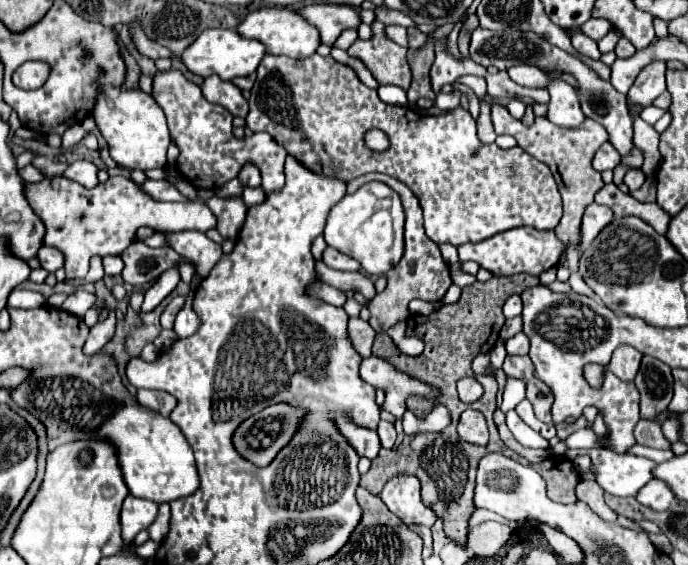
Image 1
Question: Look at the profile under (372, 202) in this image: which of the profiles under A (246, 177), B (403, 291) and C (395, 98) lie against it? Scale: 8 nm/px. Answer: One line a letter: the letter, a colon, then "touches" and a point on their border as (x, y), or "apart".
A: apart
B: touches (403, 210)
C: apart

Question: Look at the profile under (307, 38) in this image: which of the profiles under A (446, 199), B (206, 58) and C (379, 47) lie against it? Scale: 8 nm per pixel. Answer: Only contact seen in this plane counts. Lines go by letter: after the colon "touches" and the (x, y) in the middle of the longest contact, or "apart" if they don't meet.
A: touches (290, 57)
B: touches (253, 38)
C: apart

